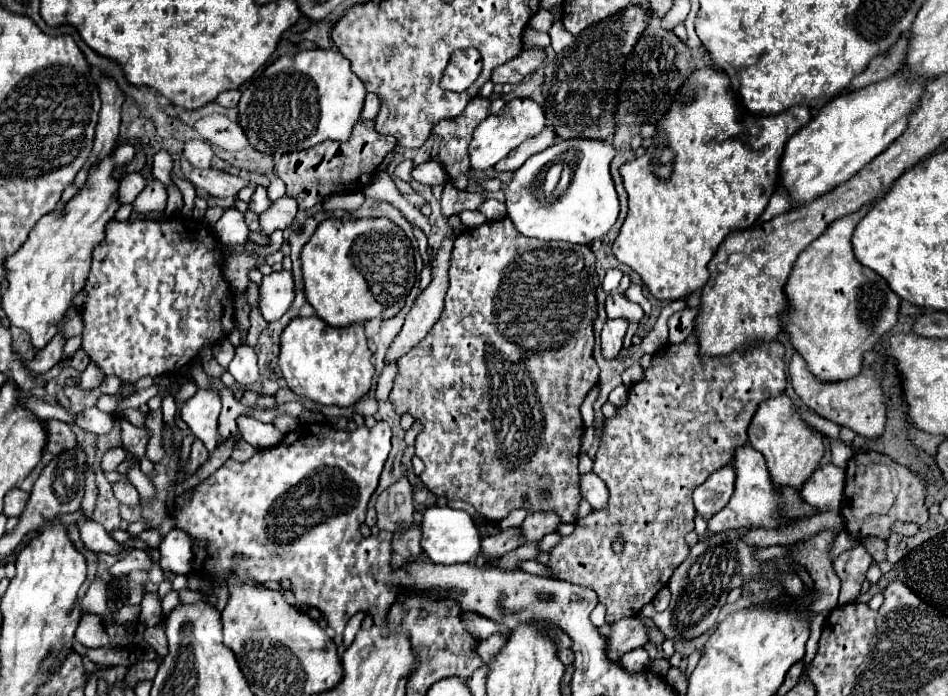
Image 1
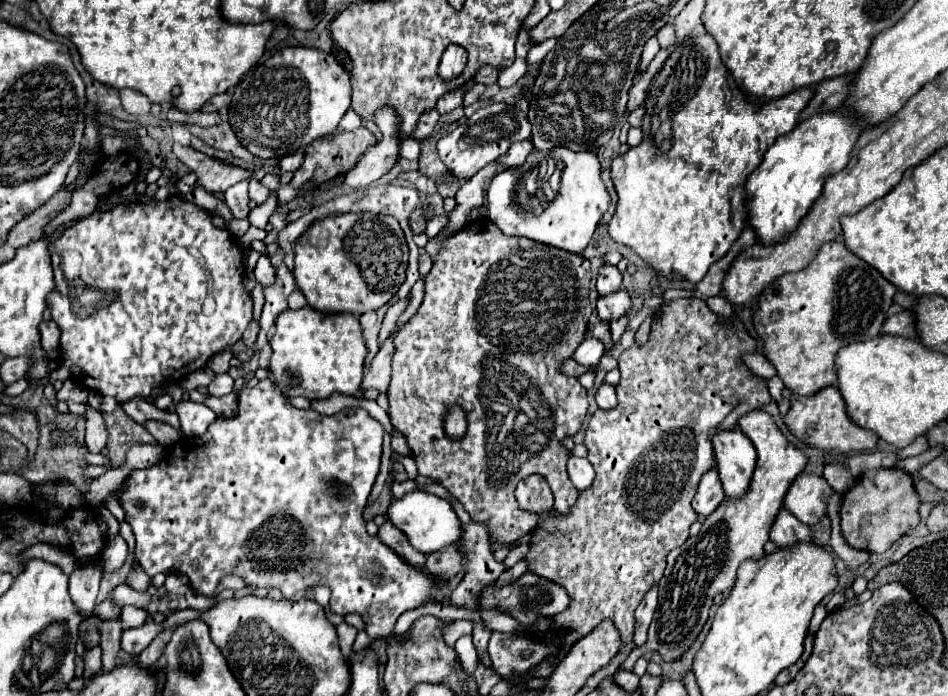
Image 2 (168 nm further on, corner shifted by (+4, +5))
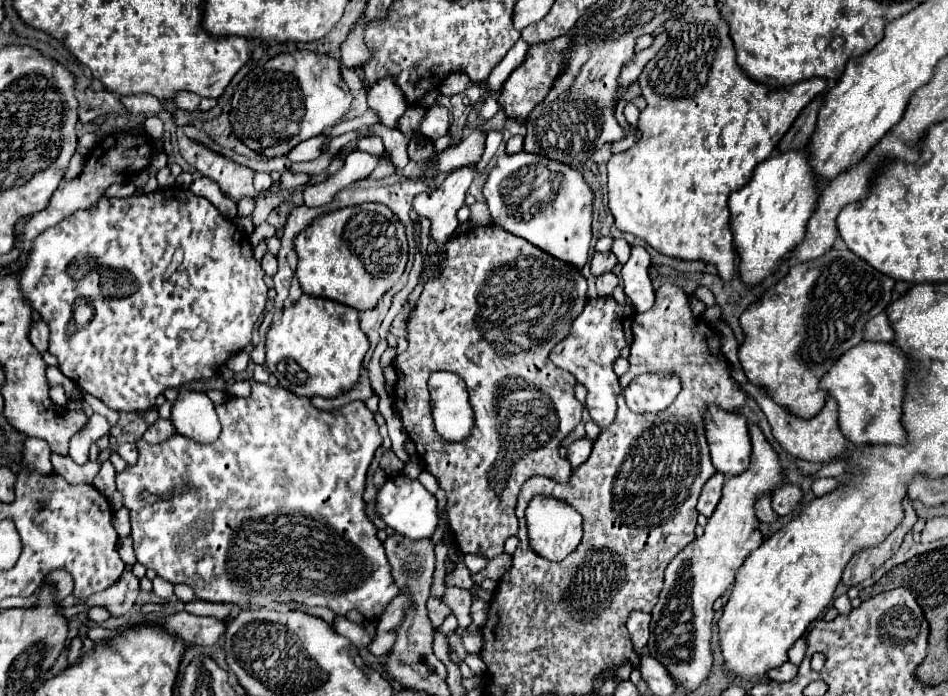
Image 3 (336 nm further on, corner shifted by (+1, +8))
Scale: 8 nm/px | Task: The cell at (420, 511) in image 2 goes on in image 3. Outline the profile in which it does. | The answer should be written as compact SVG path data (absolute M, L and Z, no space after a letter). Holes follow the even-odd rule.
M405 475L389 477L387 483L379 489L377 513L391 529L395 529L397 533L401 533L409 539L415 539L415 541L433 537L433 533L439 525L439 511L437 511L435 495L431 495L419 481L411 481Z

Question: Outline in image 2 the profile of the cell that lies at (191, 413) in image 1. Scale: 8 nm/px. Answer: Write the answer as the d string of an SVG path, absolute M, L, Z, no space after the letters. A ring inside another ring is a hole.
M190 400L178 402L176 414L180 418L180 428L186 436L202 436L208 430L208 426L216 420L216 414L208 406Z

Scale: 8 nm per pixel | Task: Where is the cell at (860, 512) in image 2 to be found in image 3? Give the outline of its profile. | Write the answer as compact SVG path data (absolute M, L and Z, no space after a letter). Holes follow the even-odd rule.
M905 497L903 509L905 509L905 519L881 545L861 549L861 553L855 553L855 557L849 561L849 565L843 571L843 583L859 585L865 577L871 577L901 547L905 533L911 531L917 521L917 513L915 513L909 497Z

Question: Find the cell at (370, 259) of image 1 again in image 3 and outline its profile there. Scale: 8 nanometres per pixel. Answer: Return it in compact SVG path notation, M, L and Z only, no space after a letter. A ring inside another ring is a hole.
M365 203L317 217L295 237L299 265L295 277L313 297L333 299L357 311L367 311L399 281L407 265L405 227L385 205Z

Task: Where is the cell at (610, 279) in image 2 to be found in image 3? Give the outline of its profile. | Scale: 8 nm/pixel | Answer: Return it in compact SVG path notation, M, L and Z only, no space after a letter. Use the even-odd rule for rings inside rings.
M595 253L591 259L591 273L599 277L601 273L613 271L615 265L617 265L617 257L613 253Z

